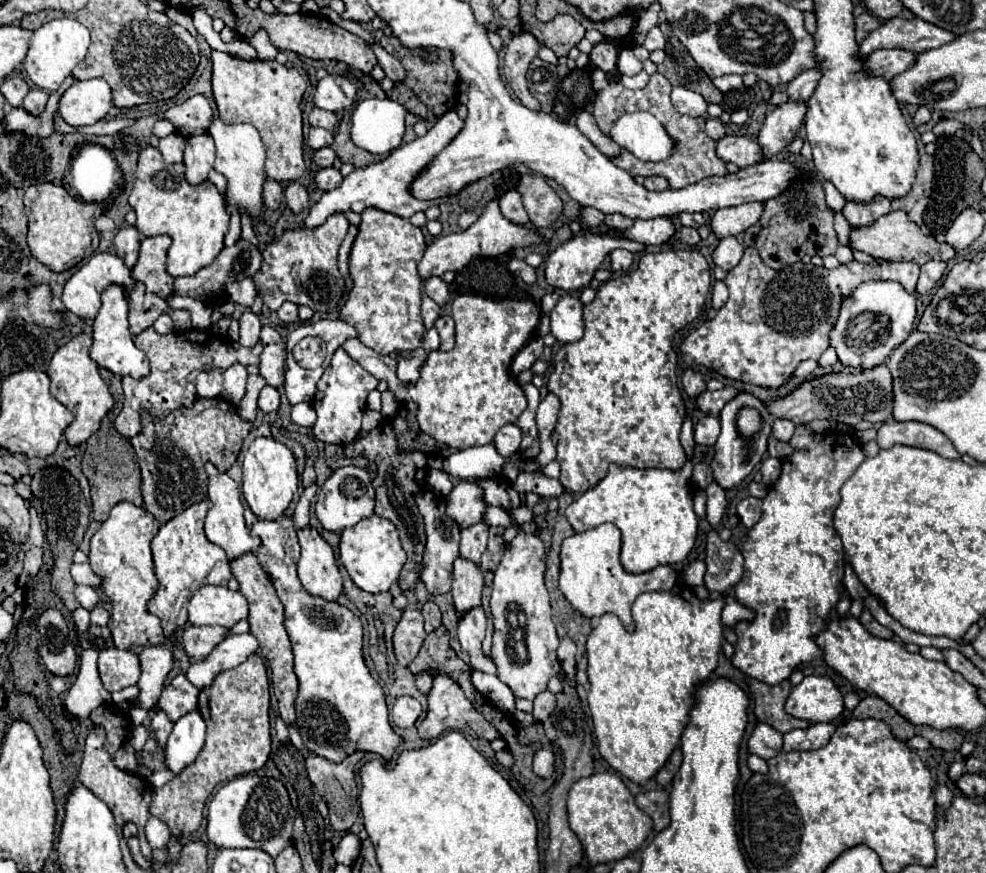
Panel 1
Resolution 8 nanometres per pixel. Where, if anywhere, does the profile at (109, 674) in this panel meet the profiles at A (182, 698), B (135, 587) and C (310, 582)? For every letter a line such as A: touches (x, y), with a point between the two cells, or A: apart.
A: apart
B: touches (123, 649)
C: apart

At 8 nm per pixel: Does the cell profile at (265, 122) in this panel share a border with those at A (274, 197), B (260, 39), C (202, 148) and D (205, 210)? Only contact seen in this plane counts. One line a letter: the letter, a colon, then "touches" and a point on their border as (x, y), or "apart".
A: touches (273, 179)
B: touches (266, 60)
C: apart
D: apart

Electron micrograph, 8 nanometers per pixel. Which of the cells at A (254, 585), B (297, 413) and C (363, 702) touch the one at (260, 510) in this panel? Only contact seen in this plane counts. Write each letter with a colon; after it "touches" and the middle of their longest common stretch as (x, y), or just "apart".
A: apart
B: apart
C: touches (271, 519)

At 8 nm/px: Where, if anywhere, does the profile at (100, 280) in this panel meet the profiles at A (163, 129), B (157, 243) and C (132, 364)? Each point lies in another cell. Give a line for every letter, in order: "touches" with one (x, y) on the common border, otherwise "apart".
A: apart
B: touches (132, 275)
C: touches (103, 291)

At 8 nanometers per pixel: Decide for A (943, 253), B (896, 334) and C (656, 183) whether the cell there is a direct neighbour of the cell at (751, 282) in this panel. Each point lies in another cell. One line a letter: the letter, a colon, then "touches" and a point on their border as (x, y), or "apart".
A: touches (900, 261)
B: touches (865, 281)
C: apart

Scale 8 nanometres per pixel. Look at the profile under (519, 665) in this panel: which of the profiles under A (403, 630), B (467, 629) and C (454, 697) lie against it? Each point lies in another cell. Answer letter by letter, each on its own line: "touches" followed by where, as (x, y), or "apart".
A: apart
B: touches (494, 665)
C: apart

